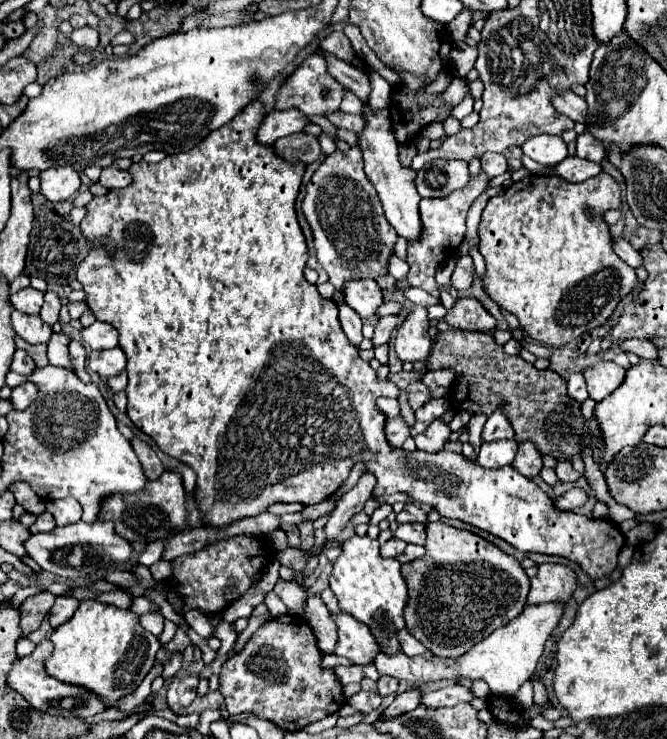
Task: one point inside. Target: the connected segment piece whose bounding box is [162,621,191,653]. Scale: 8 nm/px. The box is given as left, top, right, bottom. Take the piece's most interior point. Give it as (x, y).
(180, 641)

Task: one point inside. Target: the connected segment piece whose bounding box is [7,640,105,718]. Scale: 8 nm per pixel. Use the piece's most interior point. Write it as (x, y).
(28, 677)

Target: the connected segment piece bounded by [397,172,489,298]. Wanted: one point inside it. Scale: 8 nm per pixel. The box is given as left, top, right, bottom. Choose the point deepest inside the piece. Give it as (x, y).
(443, 219)

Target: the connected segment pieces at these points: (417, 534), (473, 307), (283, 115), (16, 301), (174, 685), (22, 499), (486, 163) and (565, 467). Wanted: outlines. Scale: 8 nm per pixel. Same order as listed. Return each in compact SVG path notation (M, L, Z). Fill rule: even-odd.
M399 524L395 536L411 544L425 544L425 524Z
M475 298L455 300L451 312L445 314L445 322L451 328L471 332L491 332L497 328L497 320Z
M273 110L263 118L255 138L257 138L257 142L271 146L275 140L279 140L283 136L301 132L307 124L309 124L307 118L299 110L285 110L285 112Z
M27 286L27 288L11 294L11 304L15 310L19 310L23 314L39 314L39 310L43 306L43 292Z
M185 676L185 678L173 678L171 684L167 686L167 704L175 714L181 714L197 696L199 676Z
M15 482L9 486L9 490L13 492L17 504L21 504L27 512L31 514L41 514L45 510L45 504L43 500L37 498L37 494L29 488L29 484L23 484L23 482Z
M485 152L481 156L481 168L491 176L499 176L499 174L505 174L507 172L507 160L503 154L493 154L493 152Z
M557 460L557 466L555 466L555 474L561 482L577 482L581 478L579 472L573 470L571 462L569 460Z

